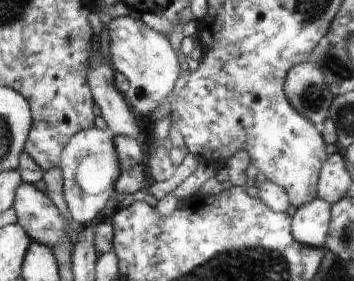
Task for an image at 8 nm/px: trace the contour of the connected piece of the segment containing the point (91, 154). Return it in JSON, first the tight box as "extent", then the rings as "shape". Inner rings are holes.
{"extent":[62,127,122,227],"shape":[[[92,127],[75,135],[63,153],[62,169],[66,181],[66,198],[73,219],[87,227],[103,218],[103,211],[107,209],[118,190],[122,163],[115,143],[116,136],[109,135],[109,131],[103,131],[99,127]]]}

